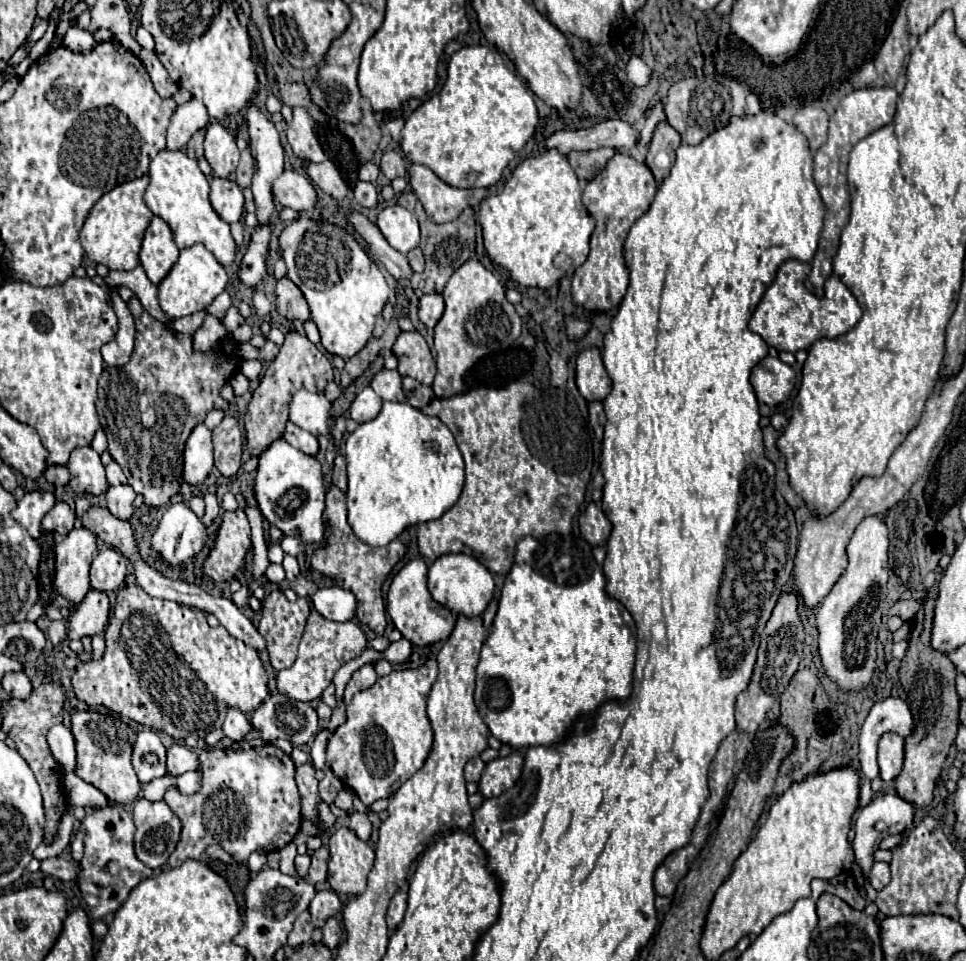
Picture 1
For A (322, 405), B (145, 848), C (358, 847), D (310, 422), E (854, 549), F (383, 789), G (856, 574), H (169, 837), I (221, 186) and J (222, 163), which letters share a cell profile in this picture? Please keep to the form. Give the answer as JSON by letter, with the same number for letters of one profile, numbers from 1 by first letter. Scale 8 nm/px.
{"A":1,"B":2,"C":3,"D":1,"E":4,"F":5,"G":4,"H":2,"I":6,"J":7}

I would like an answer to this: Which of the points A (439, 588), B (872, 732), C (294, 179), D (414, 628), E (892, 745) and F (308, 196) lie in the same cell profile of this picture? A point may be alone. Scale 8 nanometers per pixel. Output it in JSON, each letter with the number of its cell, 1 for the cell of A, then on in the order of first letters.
{"A":1,"B":2,"C":3,"D":4,"E":5,"F":3}

